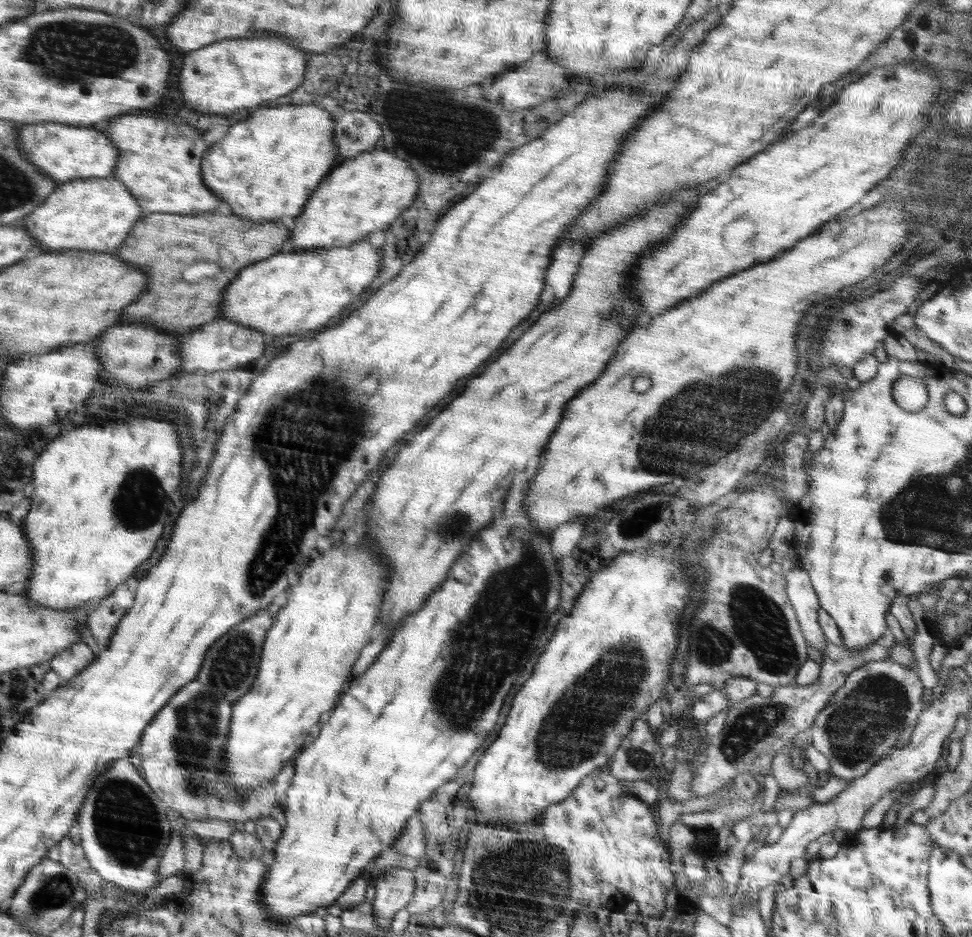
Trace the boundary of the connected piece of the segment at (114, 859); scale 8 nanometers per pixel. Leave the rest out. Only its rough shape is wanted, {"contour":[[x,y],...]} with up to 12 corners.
{"contour":[[128,758],[80,807],[81,848],[103,880],[158,886],[173,830]]}

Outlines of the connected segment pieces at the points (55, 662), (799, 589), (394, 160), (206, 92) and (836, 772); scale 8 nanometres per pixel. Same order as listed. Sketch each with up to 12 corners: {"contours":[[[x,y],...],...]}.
{"contours":[[[83,641],[58,652],[51,670],[66,682],[94,662]],[[808,573],[786,575],[787,597],[803,637],[822,652],[819,600]],[[386,149],[356,153],[290,221],[293,252],[390,227],[420,181]],[[268,32],[186,56],[203,116],[296,90],[311,53]],[[890,659],[848,674],[808,731],[851,781],[915,727],[932,691]]]}

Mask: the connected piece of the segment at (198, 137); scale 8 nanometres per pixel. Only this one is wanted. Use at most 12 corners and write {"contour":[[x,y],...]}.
{"contour":[[135,113],[98,124],[111,176],[143,214],[220,212],[193,123]]}

